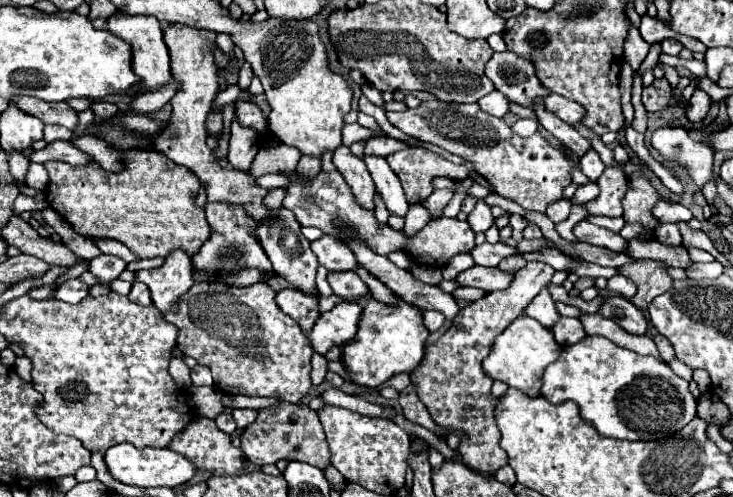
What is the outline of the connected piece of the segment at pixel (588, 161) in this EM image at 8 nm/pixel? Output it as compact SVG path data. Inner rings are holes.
M591 148L587 154L583 154L583 158L581 158L581 172L583 174L587 174L595 182L603 170L605 170L605 164L601 162L597 150Z

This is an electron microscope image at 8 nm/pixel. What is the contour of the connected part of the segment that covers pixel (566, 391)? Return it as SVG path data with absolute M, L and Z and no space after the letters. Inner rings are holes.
M585 336L573 346L565 346L559 360L545 368L543 396L551 404L563 404L573 400L581 408L583 420L591 422L599 434L621 440L657 440L665 438L697 416L697 400L689 392L689 382L679 378L669 364L653 356L639 356L627 348L615 346L603 336Z

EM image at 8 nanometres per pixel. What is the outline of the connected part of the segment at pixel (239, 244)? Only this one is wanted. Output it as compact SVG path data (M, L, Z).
M207 202L205 214L207 214L207 222L213 228L213 236L193 256L193 268L207 270L209 274L227 274L227 272L235 272L241 268L259 268L263 272L271 272L271 262L269 262L265 250L261 248L261 244L253 236L257 224L255 224L255 220L247 218L247 214L241 206Z

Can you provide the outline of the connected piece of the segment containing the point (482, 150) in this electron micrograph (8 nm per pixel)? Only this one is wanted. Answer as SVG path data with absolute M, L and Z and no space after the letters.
M429 100L421 102L417 108L409 108L403 112L387 112L389 122L399 128L403 134L417 138L427 144L435 144L451 154L457 154L471 162L481 178L485 178L491 186L491 190L507 200L517 202L523 210L529 212L545 212L549 204L557 202L563 198L563 190L571 184L571 162L579 164L579 156L571 152L569 148L553 148L545 136L535 132L533 136L517 136L513 134L511 126L507 126L501 118L495 118L491 114L485 114L479 104L449 104L449 102L439 102L439 100Z

